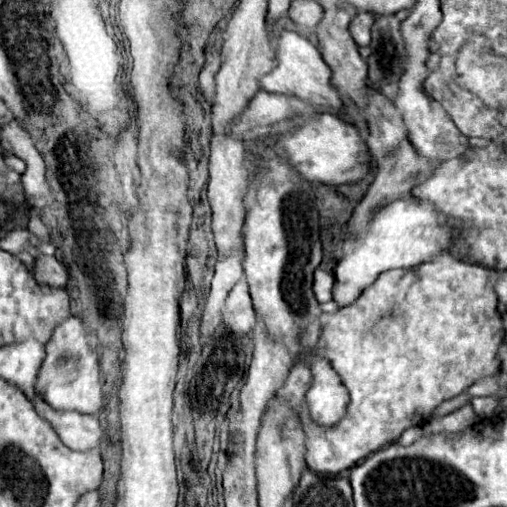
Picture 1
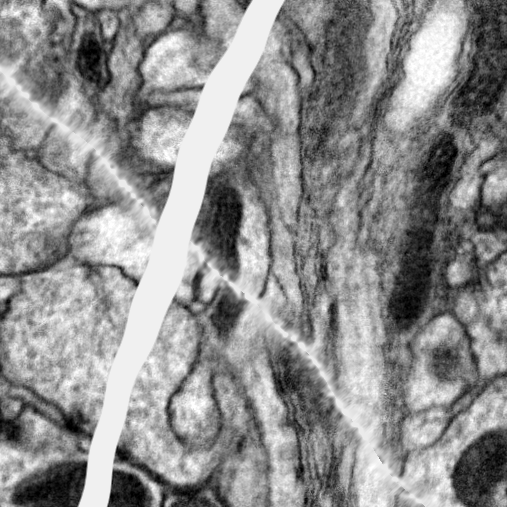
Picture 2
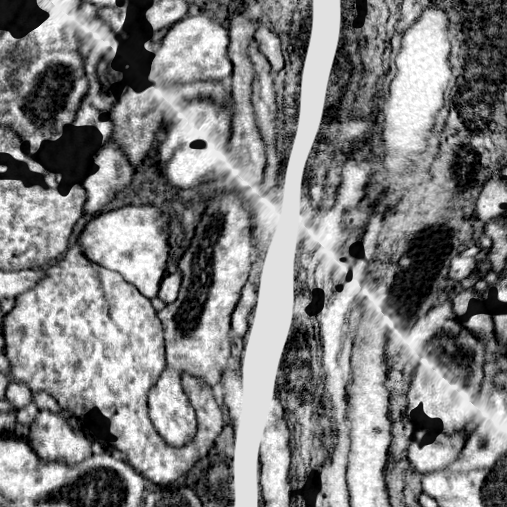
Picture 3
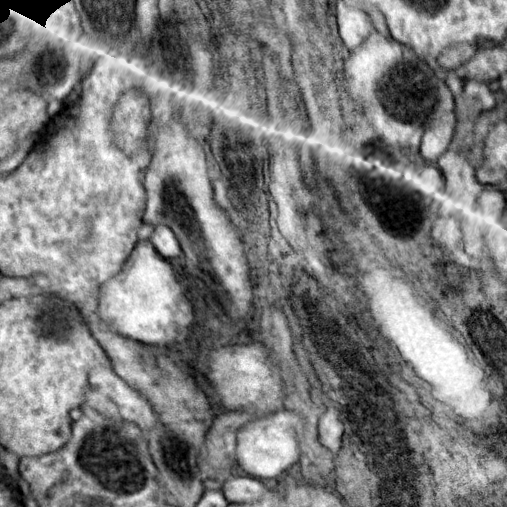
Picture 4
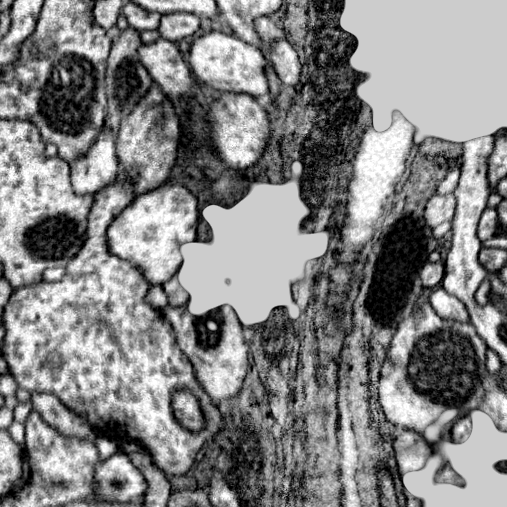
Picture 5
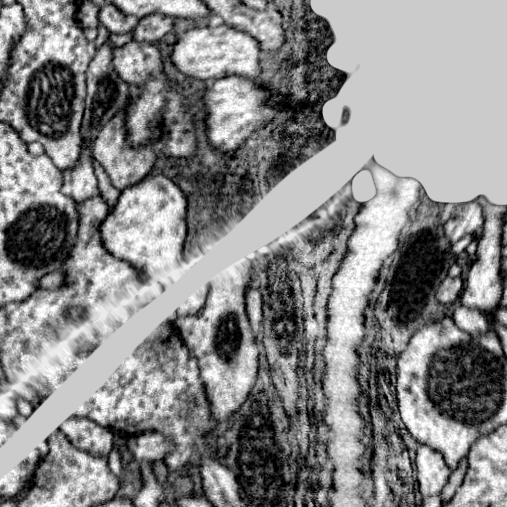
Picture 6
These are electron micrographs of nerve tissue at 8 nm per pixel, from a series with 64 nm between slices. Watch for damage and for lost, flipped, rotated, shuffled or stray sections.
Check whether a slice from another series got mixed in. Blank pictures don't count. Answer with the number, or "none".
none

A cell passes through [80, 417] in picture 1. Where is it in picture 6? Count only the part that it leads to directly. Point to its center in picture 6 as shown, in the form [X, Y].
[433, 474]

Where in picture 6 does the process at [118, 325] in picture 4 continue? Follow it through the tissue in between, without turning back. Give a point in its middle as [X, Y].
[151, 221]

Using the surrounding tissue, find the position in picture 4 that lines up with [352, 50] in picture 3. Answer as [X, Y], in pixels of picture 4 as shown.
[388, 412]

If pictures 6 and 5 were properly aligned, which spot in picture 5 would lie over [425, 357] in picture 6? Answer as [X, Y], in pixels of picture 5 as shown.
[405, 343]

